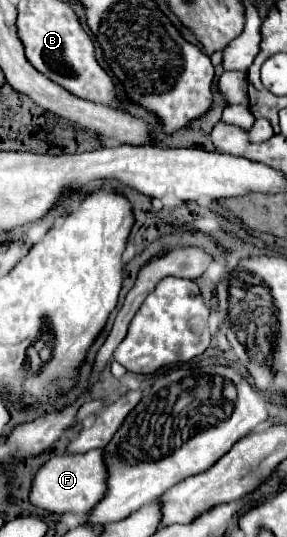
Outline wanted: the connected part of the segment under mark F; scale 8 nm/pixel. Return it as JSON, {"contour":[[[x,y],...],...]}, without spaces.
{"contour":[[[93,449],[83,455],[57,455],[45,461],[33,477],[29,501],[49,513],[89,513],[105,495],[105,465],[103,449]]]}

